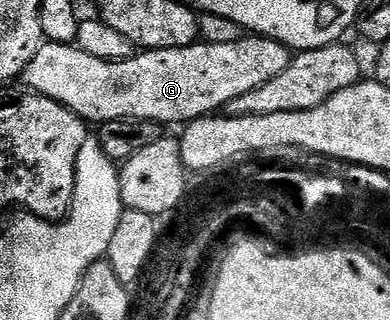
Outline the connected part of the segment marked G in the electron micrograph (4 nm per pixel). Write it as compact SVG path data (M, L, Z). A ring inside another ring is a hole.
M256 35L242 36L235 43L194 43L178 49L146 49L125 61L104 61L95 59L95 55L87 55L87 51L78 49L76 44L55 45L42 44L41 49L27 63L23 72L23 80L34 93L47 99L55 99L63 107L67 107L75 115L79 115L86 123L104 123L109 121L153 121L162 127L180 126L216 114L224 110L239 95L247 95L247 91L255 91L263 87L291 60L291 50L269 37Z

